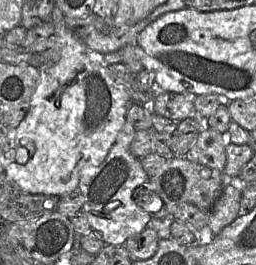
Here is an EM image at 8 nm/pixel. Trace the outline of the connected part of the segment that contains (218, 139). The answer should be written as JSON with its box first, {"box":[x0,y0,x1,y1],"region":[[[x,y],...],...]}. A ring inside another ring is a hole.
{"box":[187,118,226,172],"region":[[[199,118],[200,133],[187,158],[198,164],[223,172],[226,152],[221,133],[209,128],[207,118]]]}

